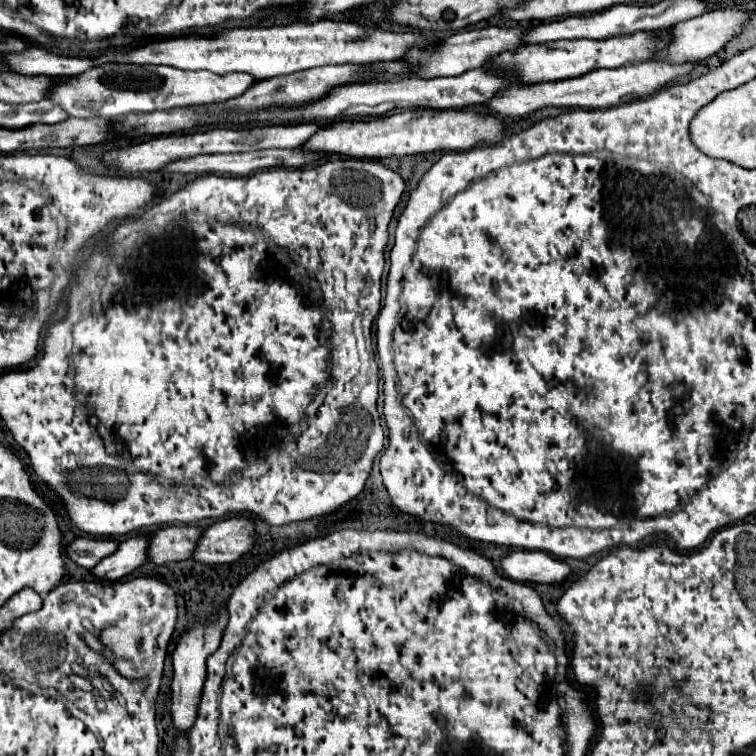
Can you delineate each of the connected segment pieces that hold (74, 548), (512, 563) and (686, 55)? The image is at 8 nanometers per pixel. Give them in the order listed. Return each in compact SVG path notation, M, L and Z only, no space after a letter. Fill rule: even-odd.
M82 536L76 538L68 548L66 554L82 568L92 570L102 558L114 554L118 548L118 542L112 538L90 538L90 536Z
M528 550L508 554L502 560L502 570L512 580L536 584L560 584L572 574L572 568L566 562L556 560L544 552Z
M726 8L726 10L712 10L706 12L698 18L686 20L686 22L678 22L672 28L672 42L666 48L666 58L670 58L676 64L682 62L694 62L694 60L704 60L712 54L716 54L720 48L724 48L730 40L734 40L736 36L740 36L744 32L744 28L750 22L750 12L740 10L740 8Z

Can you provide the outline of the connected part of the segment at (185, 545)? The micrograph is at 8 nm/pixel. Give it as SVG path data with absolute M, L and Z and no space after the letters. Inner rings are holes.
M192 524L180 526L164 526L152 534L150 540L150 562L154 564L168 564L192 558L198 540L202 538L204 528Z

